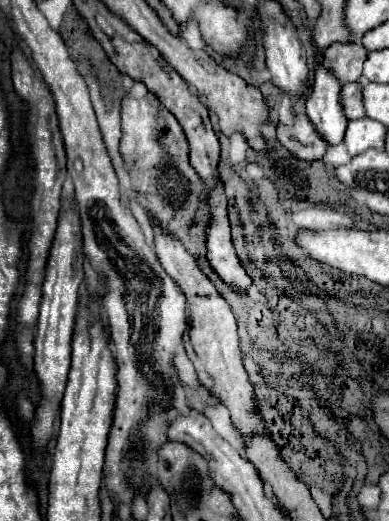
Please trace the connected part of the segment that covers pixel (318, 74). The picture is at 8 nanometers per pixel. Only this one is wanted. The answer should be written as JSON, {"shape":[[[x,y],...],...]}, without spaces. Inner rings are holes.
{"shape":[[[314,51],[314,59],[314,83],[312,93],[306,99],[306,115],[330,145],[338,145],[344,139],[348,125],[346,115],[342,115],[342,83],[330,69],[324,69],[322,51]]]}

